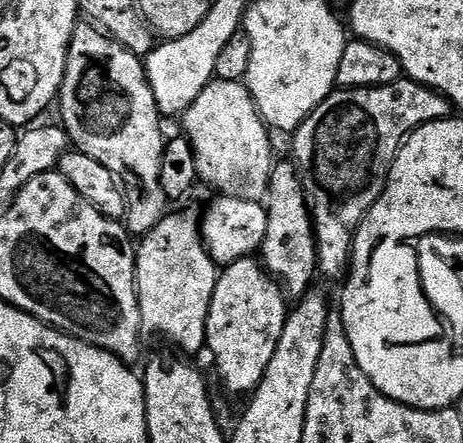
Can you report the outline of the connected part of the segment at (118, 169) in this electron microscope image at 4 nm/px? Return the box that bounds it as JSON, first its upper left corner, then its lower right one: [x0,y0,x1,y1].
[59,21,167,237]

